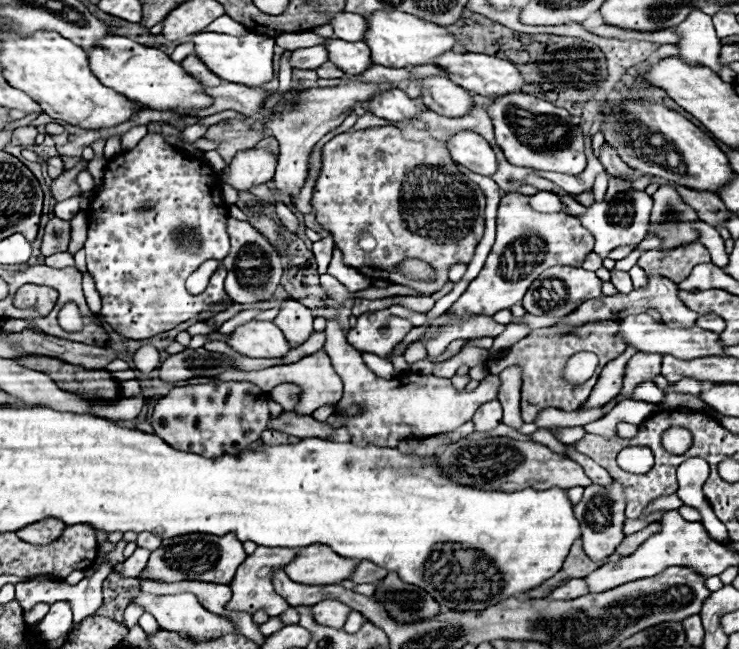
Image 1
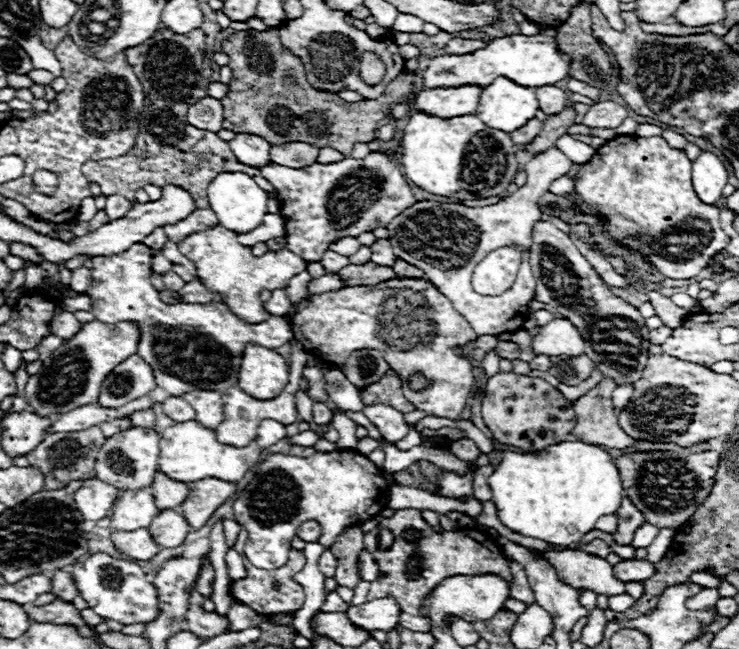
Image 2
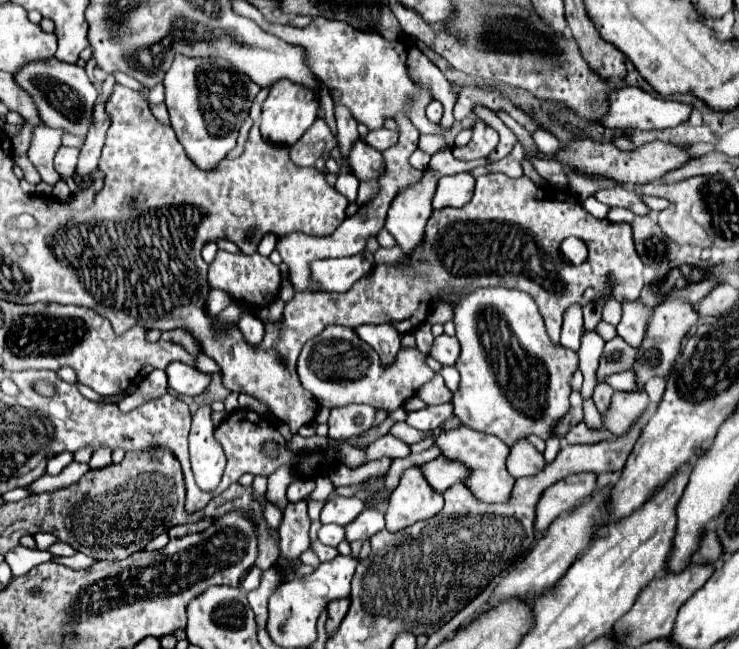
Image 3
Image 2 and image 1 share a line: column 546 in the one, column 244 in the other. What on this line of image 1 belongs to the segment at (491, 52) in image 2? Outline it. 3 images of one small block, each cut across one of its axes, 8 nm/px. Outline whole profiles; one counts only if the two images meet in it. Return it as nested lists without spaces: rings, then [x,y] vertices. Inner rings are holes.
[[[198,32],[194,36],[194,54],[222,80],[244,84],[244,86],[262,86],[272,78],[272,48],[274,38],[248,34],[248,36],[228,36],[218,32]]]

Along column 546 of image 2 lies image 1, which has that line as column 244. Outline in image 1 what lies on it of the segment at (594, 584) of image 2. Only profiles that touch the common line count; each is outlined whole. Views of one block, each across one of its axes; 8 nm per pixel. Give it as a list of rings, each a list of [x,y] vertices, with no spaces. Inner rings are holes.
[[[184,534],[176,538],[162,540],[162,546],[150,554],[148,566],[142,572],[140,580],[158,580],[158,582],[182,582],[182,580],[200,580],[200,582],[226,582],[230,584],[236,568],[246,560],[246,552],[234,534],[212,536],[212,534]]]

